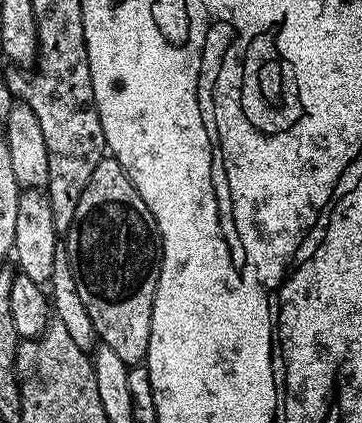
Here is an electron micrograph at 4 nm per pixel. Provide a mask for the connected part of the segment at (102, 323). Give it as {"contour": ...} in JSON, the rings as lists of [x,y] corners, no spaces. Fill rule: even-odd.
{"contour":[[[113,158],[97,162],[89,178],[89,186],[77,202],[73,222],[65,233],[65,245],[69,266],[76,279],[77,291],[89,312],[95,327],[95,335],[105,346],[129,366],[139,366],[147,359],[149,334],[153,318],[153,302],[159,285],[159,267],[163,261],[163,245],[159,239],[159,227],[141,194],[133,186],[127,172]]]}

